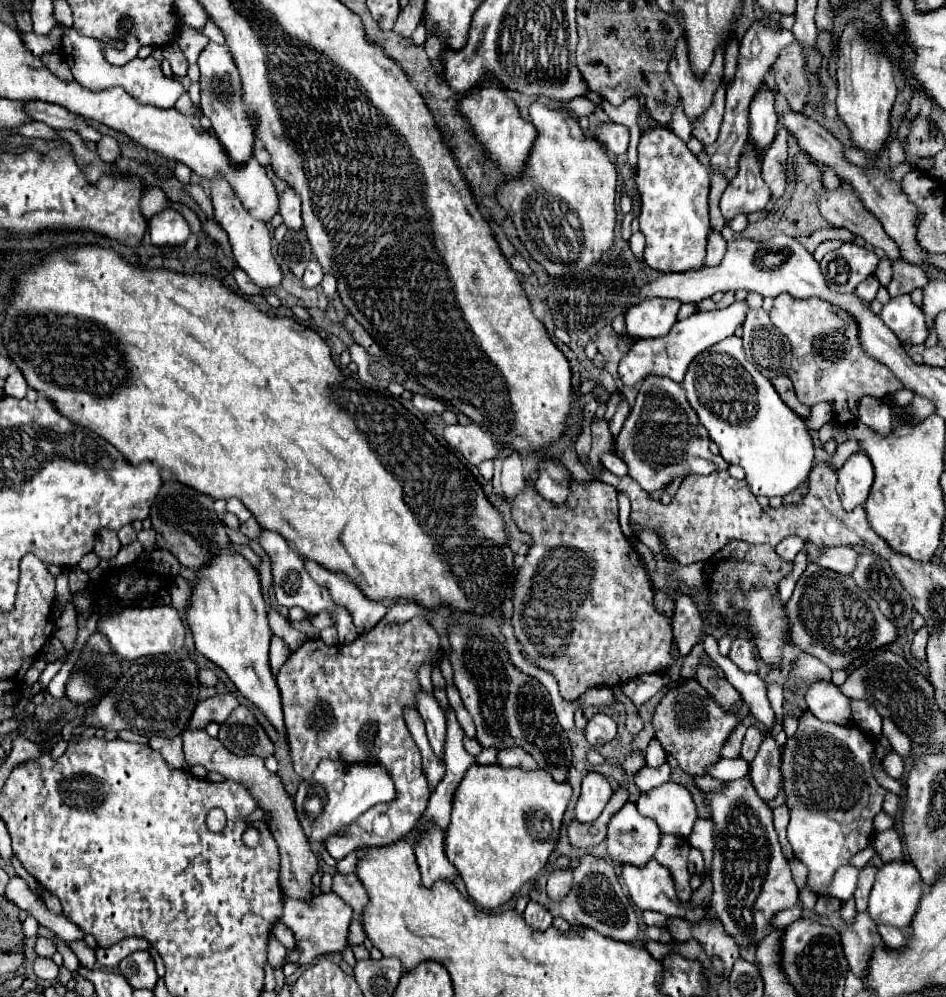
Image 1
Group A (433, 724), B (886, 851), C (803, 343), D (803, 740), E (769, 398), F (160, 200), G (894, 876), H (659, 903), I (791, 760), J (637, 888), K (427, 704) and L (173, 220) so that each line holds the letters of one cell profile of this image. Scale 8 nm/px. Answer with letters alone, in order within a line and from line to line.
A K
B
C
D I
E
F
G
H J
L

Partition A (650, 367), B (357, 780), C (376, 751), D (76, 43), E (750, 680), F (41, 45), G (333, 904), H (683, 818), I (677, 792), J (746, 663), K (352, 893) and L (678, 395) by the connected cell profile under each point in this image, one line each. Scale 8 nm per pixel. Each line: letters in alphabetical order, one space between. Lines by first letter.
A
B
C
D
E
F
G
H I
J
K
L

